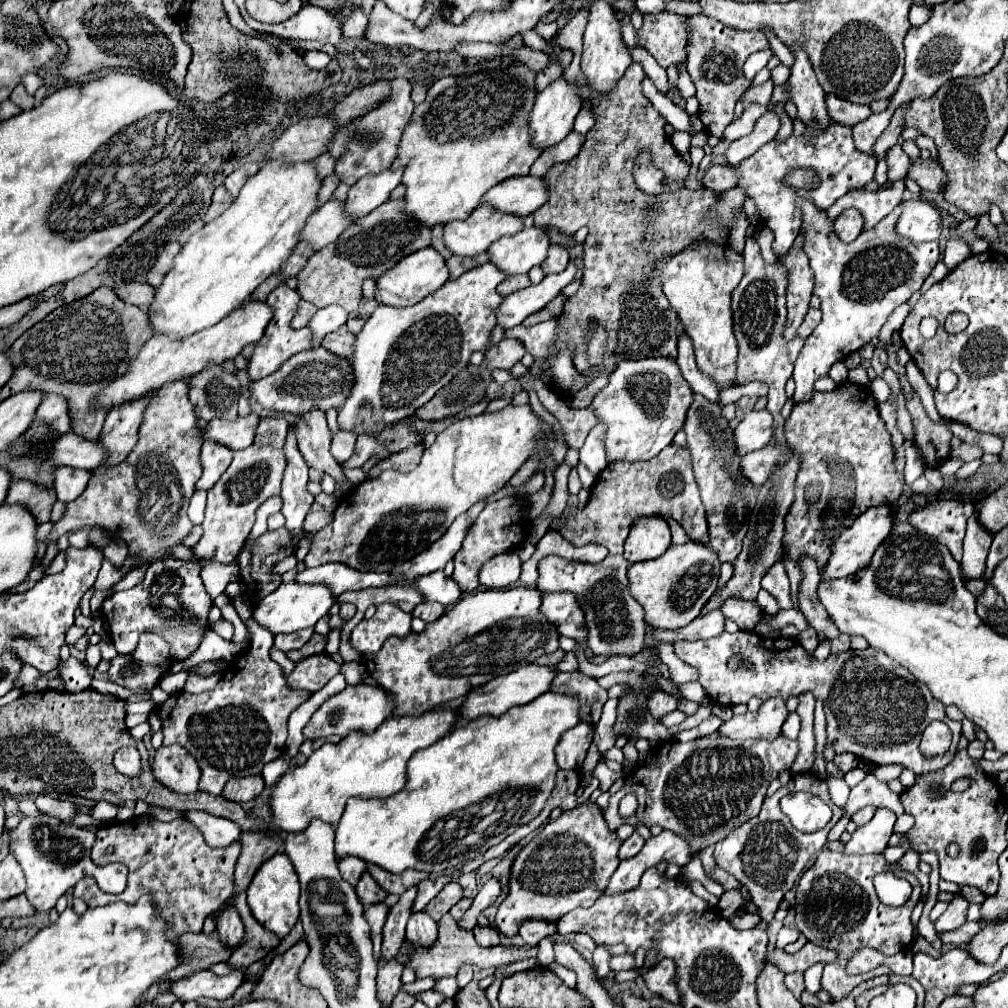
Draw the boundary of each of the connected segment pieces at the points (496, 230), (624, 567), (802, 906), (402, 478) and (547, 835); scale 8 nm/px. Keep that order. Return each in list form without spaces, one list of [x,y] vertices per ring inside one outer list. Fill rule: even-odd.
[[[478,206],[466,220],[444,224],[444,244],[452,254],[476,256],[494,240],[512,236],[524,228],[520,216],[502,214],[490,206]]]
[[[546,556],[538,562],[540,578],[538,578],[538,588],[544,592],[574,592],[588,622],[588,646],[594,654],[608,654],[608,656],[634,656],[642,650],[644,646],[644,632],[646,632],[646,622],[644,622],[644,610],[640,604],[630,596],[628,592],[628,572],[630,564],[624,560],[624,556],[606,556],[598,564],[580,564],[572,560],[564,560],[560,556]]]
[[[824,848],[814,864],[802,874],[798,888],[796,888],[796,926],[798,930],[814,944],[836,950],[838,958],[832,964],[824,966],[822,988],[830,992],[832,1000],[846,998],[854,986],[870,978],[870,974],[850,976],[846,974],[846,962],[850,956],[864,946],[876,948],[886,956],[908,948],[912,942],[912,922],[910,914],[920,900],[920,882],[912,872],[902,870],[898,864],[888,864],[882,854],[862,854],[862,856],[848,856],[842,852],[832,852]],[[892,870],[896,876],[908,880],[912,884],[912,896],[906,904],[892,908],[884,906],[874,890],[872,878],[878,872]]]
[[[506,406],[504,410],[480,414],[472,418],[462,418],[450,424],[444,432],[436,436],[436,442],[424,450],[420,464],[408,472],[386,470],[378,478],[364,480],[348,496],[344,494],[336,512],[334,522],[324,530],[310,534],[310,550],[304,558],[306,568],[316,568],[328,562],[344,562],[360,572],[390,572],[436,542],[446,528],[456,520],[456,516],[468,512],[478,500],[486,500],[496,494],[508,480],[518,472],[518,468],[530,458],[532,450],[542,438],[540,418],[526,406]]]
[[[586,802],[580,808],[568,810],[564,812],[558,820],[550,820],[542,832],[538,832],[532,842],[528,846],[524,846],[520,850],[520,854],[514,860],[512,866],[512,876],[510,876],[510,894],[508,898],[498,906],[498,914],[496,914],[496,928],[506,934],[508,938],[514,938],[518,934],[518,928],[524,920],[530,918],[542,918],[542,920],[550,920],[556,922],[560,920],[564,914],[568,914],[570,910],[578,908],[578,906],[592,906],[604,892],[610,876],[614,874],[614,870],[620,864],[618,858],[618,848],[620,848],[622,840],[618,840],[616,832],[608,828],[602,810],[596,802]]]

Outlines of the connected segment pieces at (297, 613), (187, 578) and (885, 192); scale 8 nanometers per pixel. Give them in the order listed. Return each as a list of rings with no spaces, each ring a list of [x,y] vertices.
[[[280,584],[272,594],[264,596],[258,606],[254,606],[254,620],[268,628],[274,636],[276,634],[290,634],[290,632],[298,632],[302,628],[310,628],[316,626],[316,622],[320,618],[324,618],[330,610],[330,606],[334,604],[334,596],[330,592],[330,588],[322,586],[322,584]]]
[[[166,558],[152,562],[146,570],[144,580],[138,582],[134,588],[116,592],[106,598],[102,604],[102,616],[110,624],[110,640],[120,654],[132,654],[136,650],[140,634],[156,632],[170,644],[172,660],[184,660],[192,652],[196,652],[204,632],[210,628],[210,606],[212,598],[202,584],[200,564]]]
[[[904,180],[894,182],[892,186],[880,188],[876,192],[868,192],[868,190],[856,190],[856,192],[848,192],[848,196],[842,196],[840,200],[836,200],[836,204],[832,204],[832,208],[826,210],[826,214],[830,218],[840,216],[840,212],[848,210],[848,208],[856,208],[864,220],[866,226],[864,230],[876,226],[886,214],[890,214],[900,202],[902,202],[902,192],[904,192]]]

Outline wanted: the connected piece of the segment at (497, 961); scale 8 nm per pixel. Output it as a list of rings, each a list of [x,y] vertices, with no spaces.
[[[446,914],[438,922],[438,926],[440,926],[440,936],[438,936],[438,940],[436,940],[436,944],[432,948],[416,948],[416,946],[412,946],[414,952],[412,952],[410,962],[406,966],[410,966],[416,972],[416,978],[456,976],[462,964],[472,964],[472,966],[478,966],[478,968],[498,968],[498,966],[506,966],[506,964],[512,964],[512,962],[518,962],[518,960],[524,960],[524,958],[532,958],[538,952],[536,946],[532,946],[528,950],[520,948],[520,946],[480,948],[480,944],[476,944],[476,940],[474,940],[472,932],[460,928],[450,914]]]

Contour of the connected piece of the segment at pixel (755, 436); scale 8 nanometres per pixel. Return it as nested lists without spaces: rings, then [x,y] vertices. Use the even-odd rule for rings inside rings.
[[[766,410],[748,412],[734,430],[736,454],[740,456],[768,446],[770,440],[772,440],[772,414]]]

